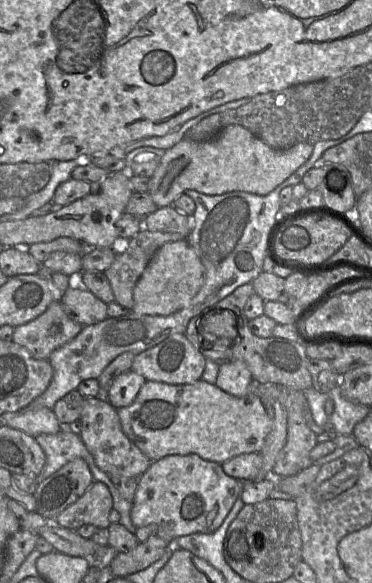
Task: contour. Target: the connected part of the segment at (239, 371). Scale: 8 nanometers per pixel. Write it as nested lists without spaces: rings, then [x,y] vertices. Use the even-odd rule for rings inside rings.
[[[235,360],[219,366],[216,385],[235,397],[244,397],[253,390],[252,374],[243,360]]]

